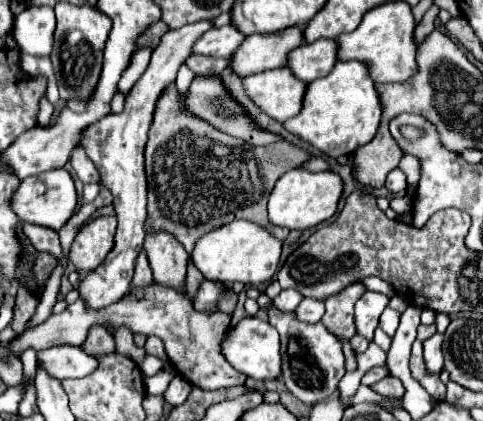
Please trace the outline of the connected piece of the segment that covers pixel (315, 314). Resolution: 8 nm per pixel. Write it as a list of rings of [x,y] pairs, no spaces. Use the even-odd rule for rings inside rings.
[[[305,298],[303,304],[299,304],[299,308],[295,310],[297,318],[305,322],[319,322],[323,312],[325,312],[323,300],[311,300],[311,298]]]

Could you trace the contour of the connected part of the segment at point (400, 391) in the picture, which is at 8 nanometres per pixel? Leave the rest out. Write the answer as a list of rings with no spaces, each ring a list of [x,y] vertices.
[[[391,375],[373,384],[370,388],[383,396],[403,396],[405,392],[402,382]]]

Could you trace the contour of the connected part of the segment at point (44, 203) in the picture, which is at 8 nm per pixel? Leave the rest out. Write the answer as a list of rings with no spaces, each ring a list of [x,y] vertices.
[[[65,168],[51,170],[51,172],[45,172],[39,176],[29,176],[27,180],[23,180],[19,184],[17,192],[13,192],[13,196],[11,196],[11,210],[23,222],[47,226],[53,230],[59,230],[71,218],[71,214],[75,212],[75,204],[77,204],[75,186],[73,186],[71,174]]]

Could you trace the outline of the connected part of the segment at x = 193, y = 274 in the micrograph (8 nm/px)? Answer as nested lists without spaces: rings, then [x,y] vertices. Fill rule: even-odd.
[[[189,262],[189,268],[187,268],[187,290],[189,290],[189,298],[193,298],[193,296],[195,296],[197,286],[199,286],[203,280],[205,280],[205,278],[203,278],[203,274],[199,274],[199,272],[197,272],[197,268]]]

